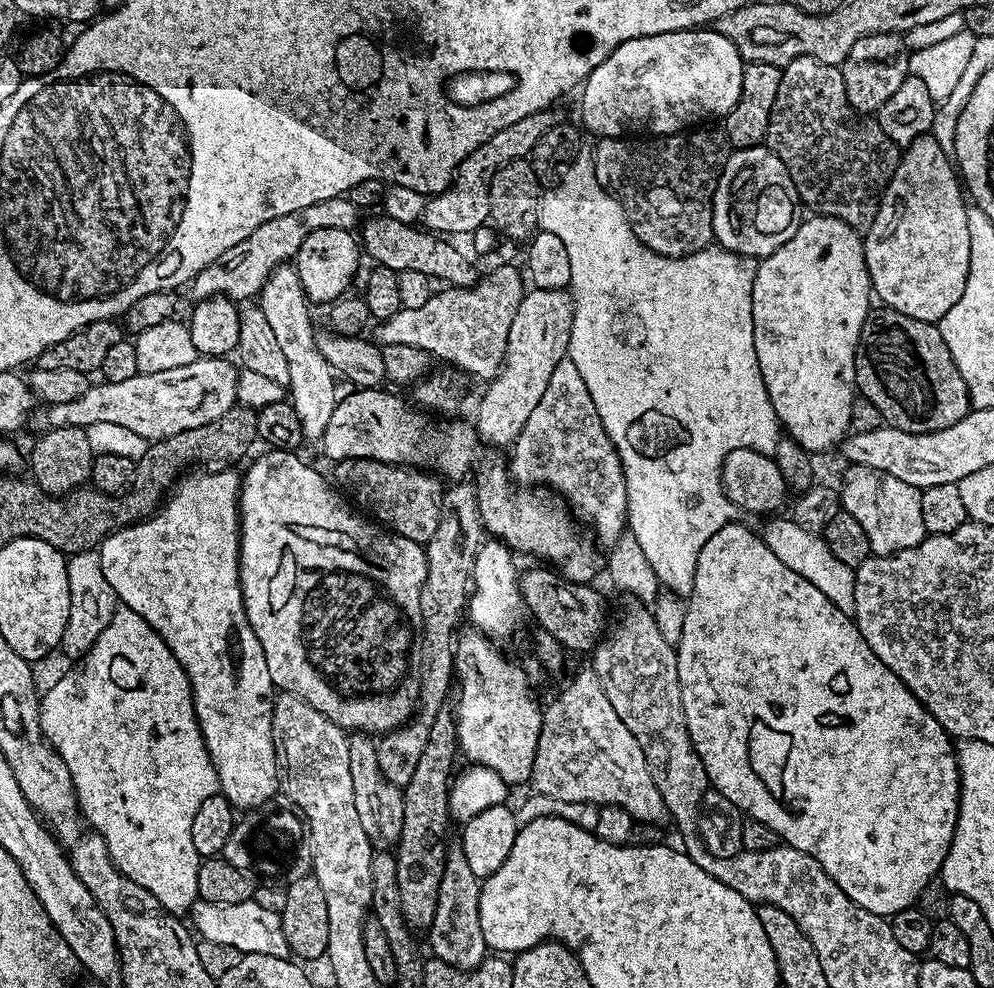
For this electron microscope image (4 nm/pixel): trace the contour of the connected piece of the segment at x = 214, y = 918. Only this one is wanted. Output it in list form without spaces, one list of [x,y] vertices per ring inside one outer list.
[[[255,898],[237,904],[211,904],[197,899],[190,909],[191,916],[191,927],[198,933],[201,941],[236,947],[242,954],[270,954],[274,958],[289,955],[286,934],[282,934],[280,914],[274,910],[266,910],[266,906],[258,906]]]

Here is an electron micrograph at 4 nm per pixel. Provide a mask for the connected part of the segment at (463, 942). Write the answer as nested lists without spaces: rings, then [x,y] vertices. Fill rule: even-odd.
[[[452,845],[445,853],[443,880],[439,883],[435,914],[426,930],[433,957],[460,971],[469,972],[487,957],[488,947],[482,935],[480,916],[481,879],[474,874],[461,845]]]

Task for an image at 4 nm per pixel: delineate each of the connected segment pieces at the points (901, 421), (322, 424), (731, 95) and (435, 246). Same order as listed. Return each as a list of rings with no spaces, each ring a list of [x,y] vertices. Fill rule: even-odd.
[[[873,307],[864,320],[856,347],[856,387],[859,395],[874,402],[887,427],[914,434],[946,430],[946,426],[954,426],[954,422],[970,411],[966,382],[962,374],[958,374],[954,358],[950,358],[950,349],[946,347],[939,327],[906,314],[898,314],[898,310],[893,308]]]
[[[291,263],[280,264],[270,274],[270,278],[262,286],[258,297],[258,305],[282,349],[290,365],[290,403],[298,414],[298,422],[302,422],[302,434],[305,441],[323,441],[324,431],[330,422],[330,414],[334,414],[338,393],[336,393],[337,373],[326,362],[322,350],[318,346],[317,329],[312,329],[312,316],[308,313],[310,301],[304,295],[302,282],[298,278],[295,267]]]
[[[685,30],[683,32],[663,32],[653,36],[643,36],[642,38],[630,38],[622,42],[613,52],[590,73],[582,85],[584,93],[580,96],[580,116],[584,119],[583,127],[593,132],[593,137],[607,138],[609,136],[627,137],[629,134],[647,134],[654,136],[674,136],[677,132],[691,129],[699,120],[712,120],[727,116],[729,110],[738,102],[742,94],[742,74],[746,67],[746,61],[738,54],[734,42],[726,38],[720,32],[715,30]]]
[[[383,214],[367,220],[361,225],[360,242],[365,252],[379,267],[392,269],[397,274],[416,270],[432,280],[440,281],[451,287],[468,288],[477,283],[476,268],[463,252],[450,244],[445,237],[427,229],[399,222]]]

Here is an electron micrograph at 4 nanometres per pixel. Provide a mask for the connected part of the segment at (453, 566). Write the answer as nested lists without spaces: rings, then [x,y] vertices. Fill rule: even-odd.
[[[456,482],[444,493],[444,510],[447,515],[440,521],[434,538],[430,538],[424,549],[426,554],[426,582],[422,586],[422,618],[424,635],[418,645],[420,666],[420,703],[411,720],[400,725],[394,732],[383,733],[376,740],[378,766],[389,784],[403,790],[406,782],[418,766],[418,757],[430,738],[430,726],[434,718],[449,701],[448,690],[454,682],[454,637],[466,616],[466,605],[470,595],[472,567],[476,561],[476,551],[482,543],[482,521],[478,488],[474,483]]]

